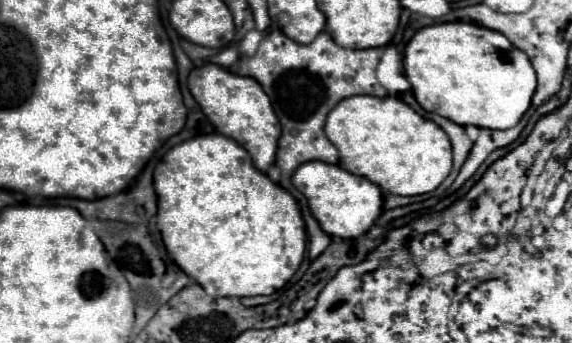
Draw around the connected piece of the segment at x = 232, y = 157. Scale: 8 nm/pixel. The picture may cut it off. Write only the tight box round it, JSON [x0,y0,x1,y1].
[155,134,307,296]

